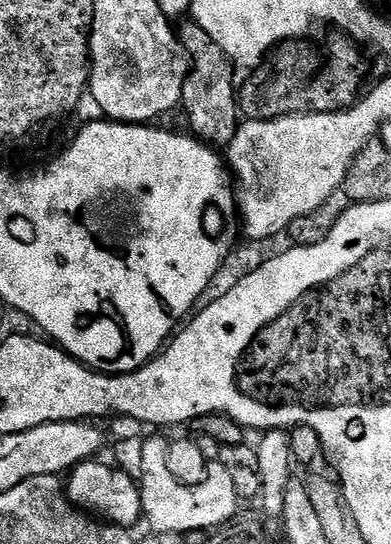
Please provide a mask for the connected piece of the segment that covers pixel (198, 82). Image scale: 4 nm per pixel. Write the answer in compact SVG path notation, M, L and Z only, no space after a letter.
M195 22L183 23L180 28L182 43L190 49L192 63L190 73L184 82L181 111L186 111L186 120L190 123L189 131L203 144L215 149L225 149L236 138L240 123L240 92L236 87L234 66L229 58L216 46L208 30Z

